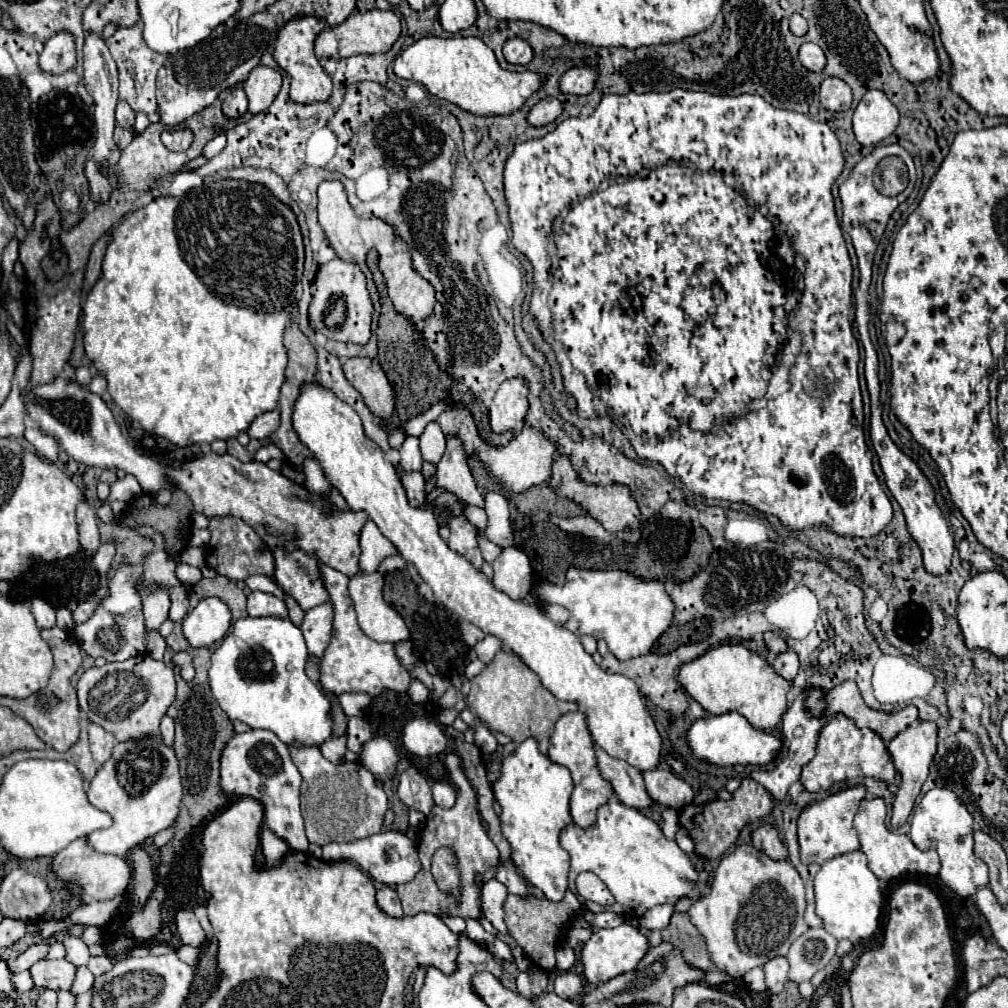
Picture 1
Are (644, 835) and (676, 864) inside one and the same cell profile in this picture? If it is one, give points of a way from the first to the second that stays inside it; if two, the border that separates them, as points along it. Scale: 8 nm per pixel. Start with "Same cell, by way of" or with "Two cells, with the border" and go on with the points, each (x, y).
Same cell, by way of (658, 849)

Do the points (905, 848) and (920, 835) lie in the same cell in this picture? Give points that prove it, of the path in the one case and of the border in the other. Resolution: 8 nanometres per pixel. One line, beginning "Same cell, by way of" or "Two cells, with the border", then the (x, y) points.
Two cells, with the border (908, 835), (911, 841), (920, 848), (928, 848), (930, 840), (935, 840), (937, 853), (940, 857), (938, 876)

